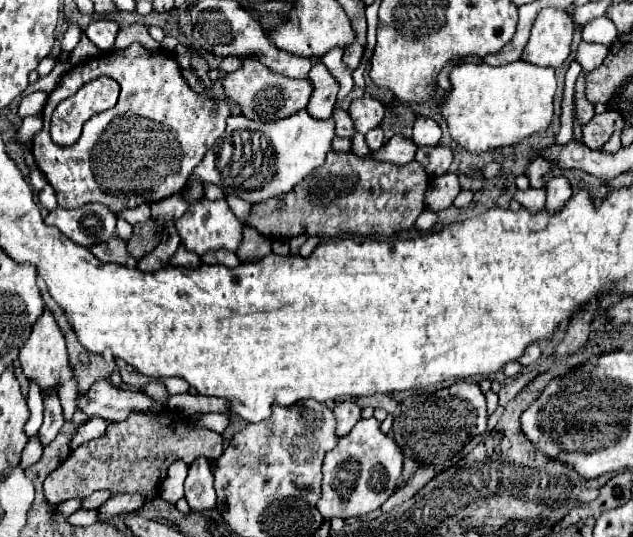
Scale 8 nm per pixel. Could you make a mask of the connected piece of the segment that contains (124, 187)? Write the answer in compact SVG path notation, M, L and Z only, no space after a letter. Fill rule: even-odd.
M130 44L128 48L116 50L104 58L80 62L62 78L58 88L48 96L48 102L42 110L44 128L32 138L32 154L34 154L36 166L46 176L48 184L56 190L60 208L70 210L70 208L84 206L88 202L100 202L100 204L108 206L110 210L120 212L126 208L134 208L142 202L152 204L152 202L164 200L170 194L176 194L178 190L182 190L182 186L188 182L190 174L202 162L202 158L210 150L210 146L214 146L214 142L218 142L218 138L222 138L228 116L230 116L230 108L224 100L206 98L206 96L194 92L186 84L186 80L180 74L178 62L174 60L174 56L170 52L164 52L164 50L148 52L140 44ZM100 76L108 76L120 84L118 104L112 110L104 112L102 118L86 122L78 142L74 142L72 146L58 146L50 138L50 118L52 118L54 108L58 106L58 102L74 96L78 92L78 86L82 86L94 78L100 78Z

